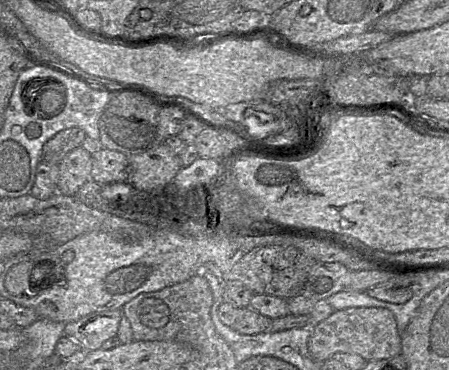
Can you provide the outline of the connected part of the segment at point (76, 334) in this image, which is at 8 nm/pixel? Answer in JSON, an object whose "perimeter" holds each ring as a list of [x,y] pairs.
{"perimeter":[[[122,310],[103,311],[89,314],[78,321],[66,323],[64,326],[64,335],[77,342],[82,351],[96,351],[102,347],[102,344],[105,341],[117,335],[122,315]]]}

